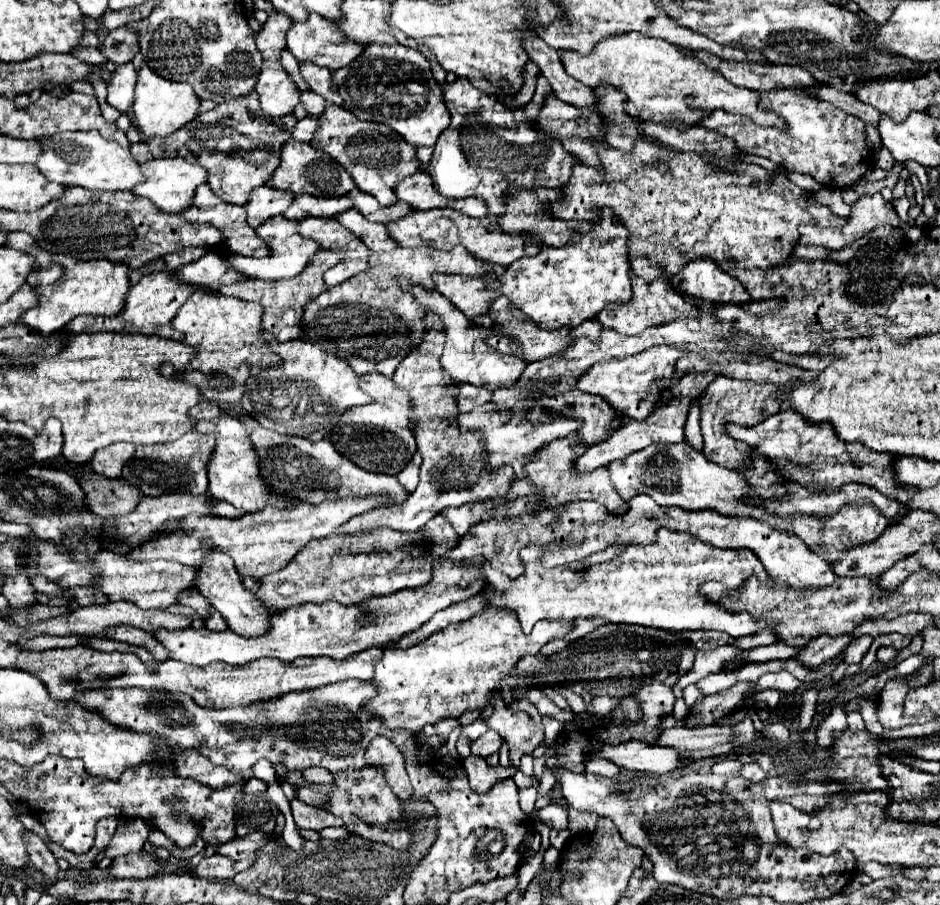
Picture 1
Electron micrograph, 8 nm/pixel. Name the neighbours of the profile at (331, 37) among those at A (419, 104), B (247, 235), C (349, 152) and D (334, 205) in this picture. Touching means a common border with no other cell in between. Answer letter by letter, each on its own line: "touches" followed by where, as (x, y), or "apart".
A: touches (351, 61)
B: apart
C: apart
D: apart

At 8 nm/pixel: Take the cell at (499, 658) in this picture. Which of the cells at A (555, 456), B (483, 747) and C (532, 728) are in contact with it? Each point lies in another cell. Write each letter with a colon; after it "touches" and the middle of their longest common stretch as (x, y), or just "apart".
A: apart
B: apart
C: touches (487, 698)

